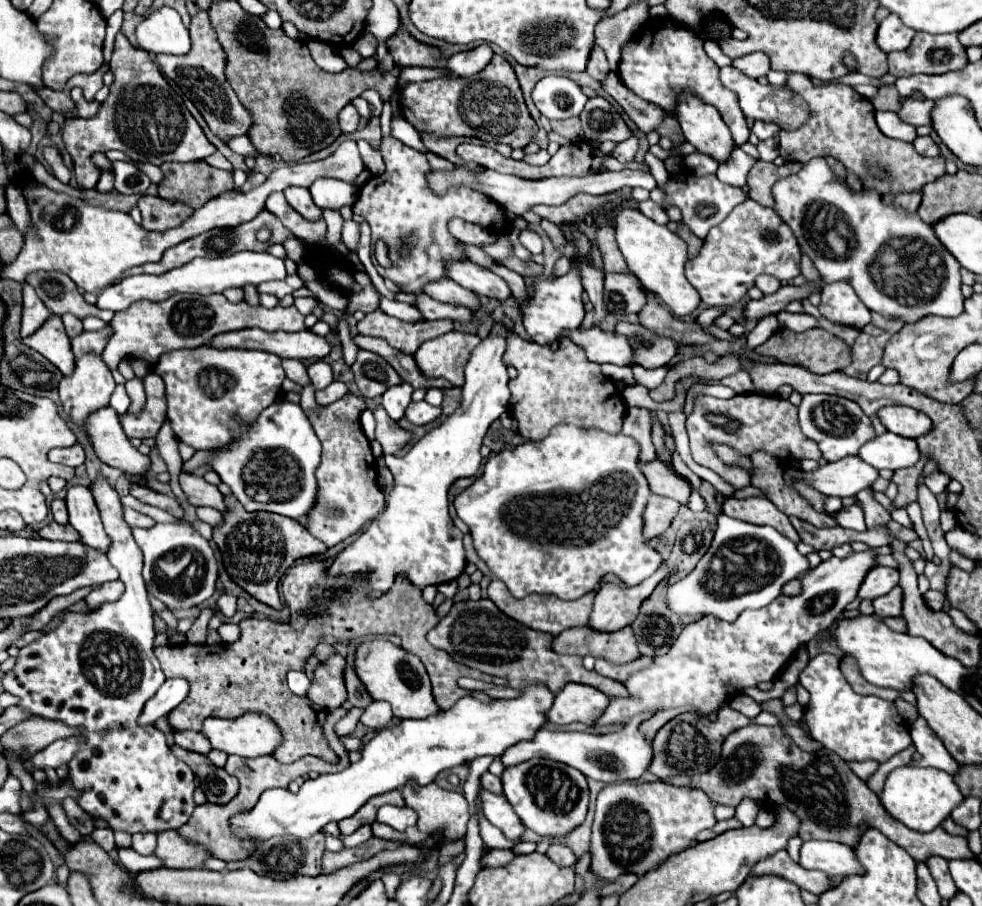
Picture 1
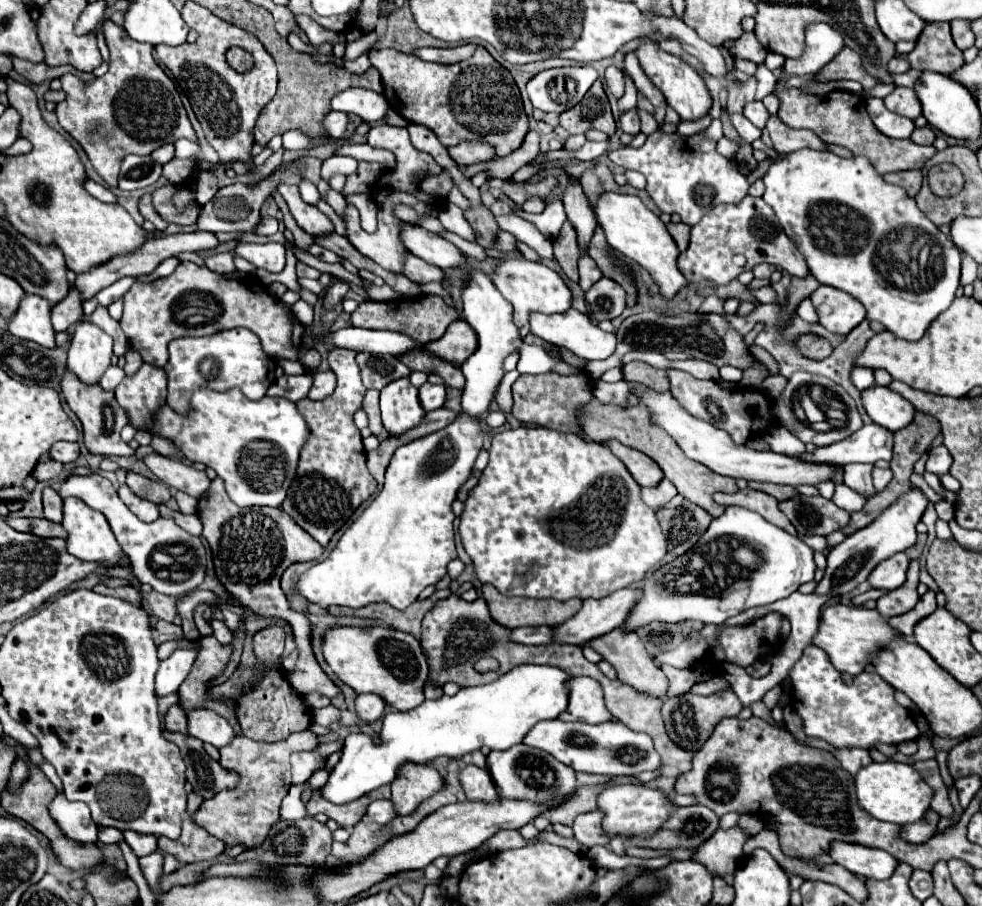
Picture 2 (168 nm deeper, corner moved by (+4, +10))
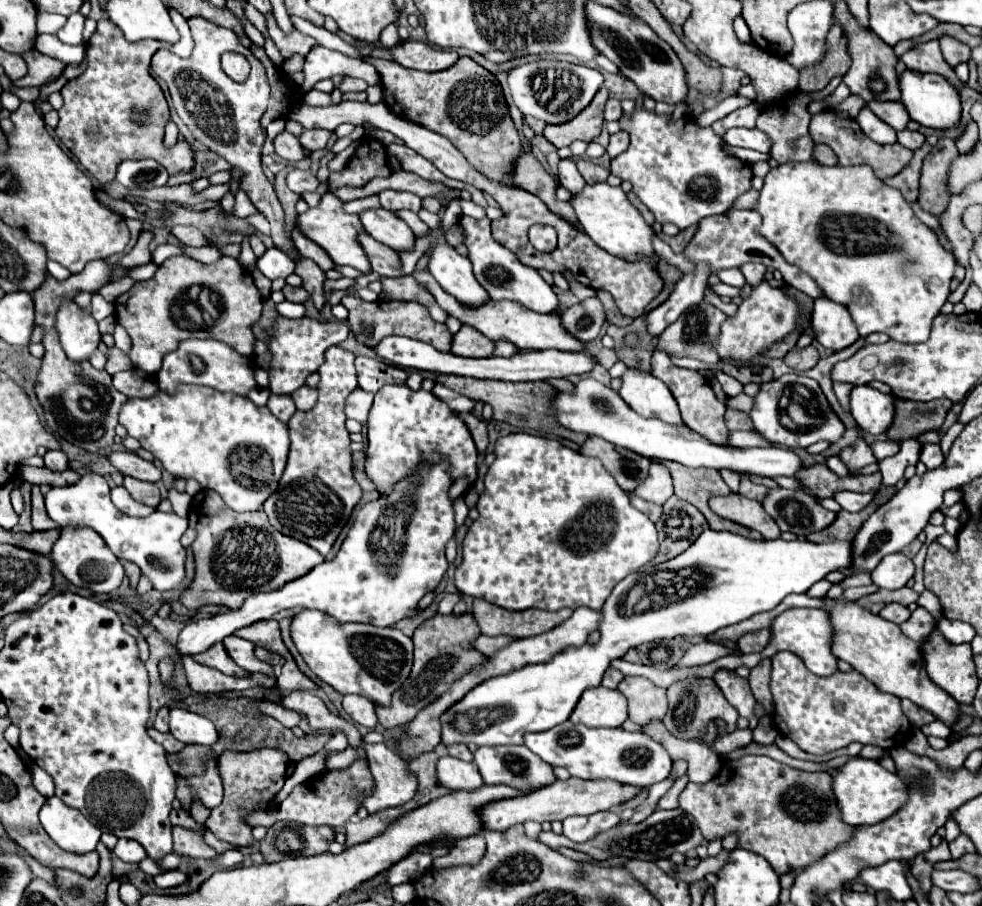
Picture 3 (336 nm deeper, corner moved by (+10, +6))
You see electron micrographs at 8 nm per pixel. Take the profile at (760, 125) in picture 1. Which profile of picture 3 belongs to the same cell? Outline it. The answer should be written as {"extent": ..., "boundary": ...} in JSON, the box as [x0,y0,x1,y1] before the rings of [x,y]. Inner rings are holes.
{"extent":[711,103,761,137],"boundary":[[[751,103],[747,107],[741,107],[741,109],[735,109],[733,113],[729,113],[727,117],[715,121],[711,125],[711,129],[715,131],[715,135],[723,137],[727,129],[733,129],[733,127],[745,127],[745,129],[753,129],[755,127],[755,121],[757,117],[761,115],[761,109],[757,103]]]}

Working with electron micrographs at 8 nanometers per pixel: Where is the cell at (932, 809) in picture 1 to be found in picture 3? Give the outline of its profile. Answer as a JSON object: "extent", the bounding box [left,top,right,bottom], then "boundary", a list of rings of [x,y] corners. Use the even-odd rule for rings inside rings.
{"extent":[833,757,909,827],"boundary":[[[855,757],[847,761],[833,775],[833,791],[843,813],[843,821],[855,827],[875,825],[879,821],[885,821],[887,817],[895,815],[899,809],[903,809],[905,801],[909,799],[909,791],[903,779],[897,777],[897,773],[889,773],[877,761],[863,759],[863,757]]]}

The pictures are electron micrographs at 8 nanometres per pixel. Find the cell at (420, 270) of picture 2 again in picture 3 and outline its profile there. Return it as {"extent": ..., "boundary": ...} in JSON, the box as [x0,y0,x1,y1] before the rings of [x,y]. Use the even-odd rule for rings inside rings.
{"extent":[361,233,401,277],"boundary":[[[367,233],[361,235],[361,245],[369,253],[369,261],[371,261],[375,273],[379,273],[383,277],[401,277],[401,257],[397,251],[375,241]]]}

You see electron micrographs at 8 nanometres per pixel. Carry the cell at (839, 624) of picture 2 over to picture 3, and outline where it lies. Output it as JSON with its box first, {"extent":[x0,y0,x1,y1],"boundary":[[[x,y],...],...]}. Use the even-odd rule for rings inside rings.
{"extent":[709,609,837,675],"boundary":[[[787,609],[785,613],[781,613],[773,625],[773,639],[769,641],[769,645],[761,653],[742,654],[737,656],[727,656],[715,660],[709,663],[709,669],[711,671],[717,671],[719,669],[735,670],[737,667],[746,666],[753,668],[762,659],[771,658],[777,651],[791,651],[791,653],[797,653],[809,671],[813,671],[815,675],[833,675],[837,671],[837,657],[833,655],[831,651],[831,645],[833,645],[833,625],[831,625],[831,617],[825,609]]]}

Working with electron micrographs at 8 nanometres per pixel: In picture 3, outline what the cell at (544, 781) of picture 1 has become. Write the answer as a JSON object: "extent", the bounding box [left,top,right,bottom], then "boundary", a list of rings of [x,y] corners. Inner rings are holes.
{"extent":[475,745,557,793],"boundary":[[[503,745],[503,747],[479,747],[475,751],[475,765],[479,767],[479,773],[487,785],[507,785],[521,793],[529,793],[533,789],[541,789],[545,785],[553,785],[557,781],[553,767],[545,765],[535,753],[525,749],[525,745]]]}

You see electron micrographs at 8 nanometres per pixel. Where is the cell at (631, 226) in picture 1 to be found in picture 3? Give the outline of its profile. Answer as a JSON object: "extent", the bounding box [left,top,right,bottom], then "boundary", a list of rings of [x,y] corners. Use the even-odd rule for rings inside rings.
{"extent":[571,183,655,261],"boundary":[[[607,183],[585,185],[581,195],[571,201],[581,229],[593,239],[595,245],[609,251],[615,257],[623,257],[625,261],[643,261],[649,259],[653,251],[653,237],[655,231],[651,225],[645,223],[639,209],[635,209],[625,191],[621,187],[611,187]]]}

